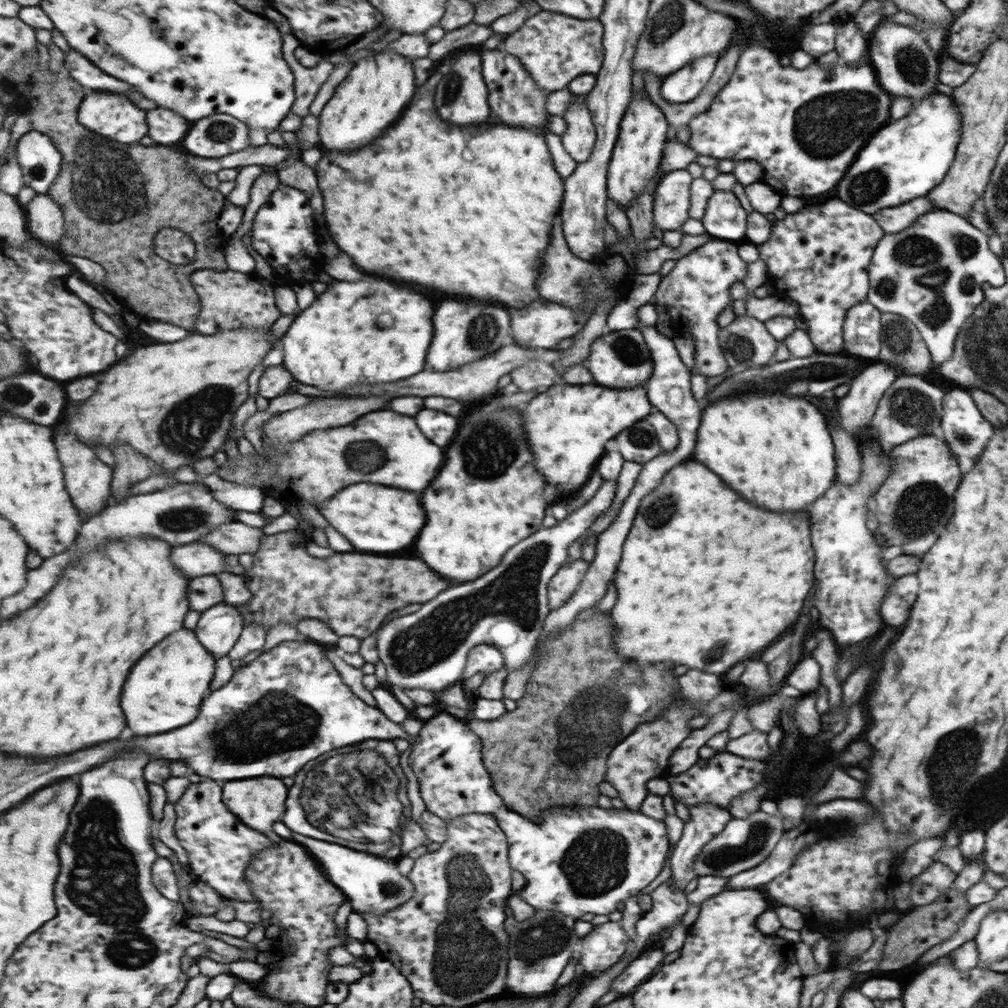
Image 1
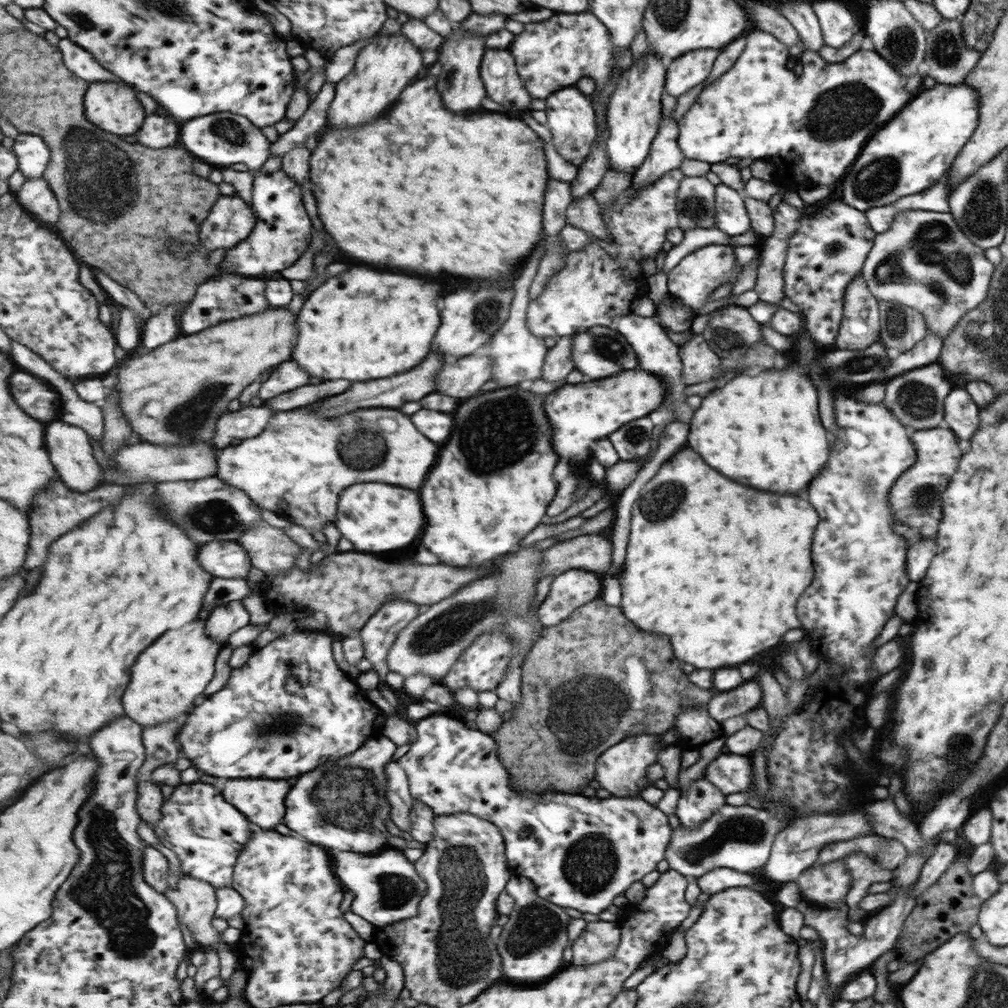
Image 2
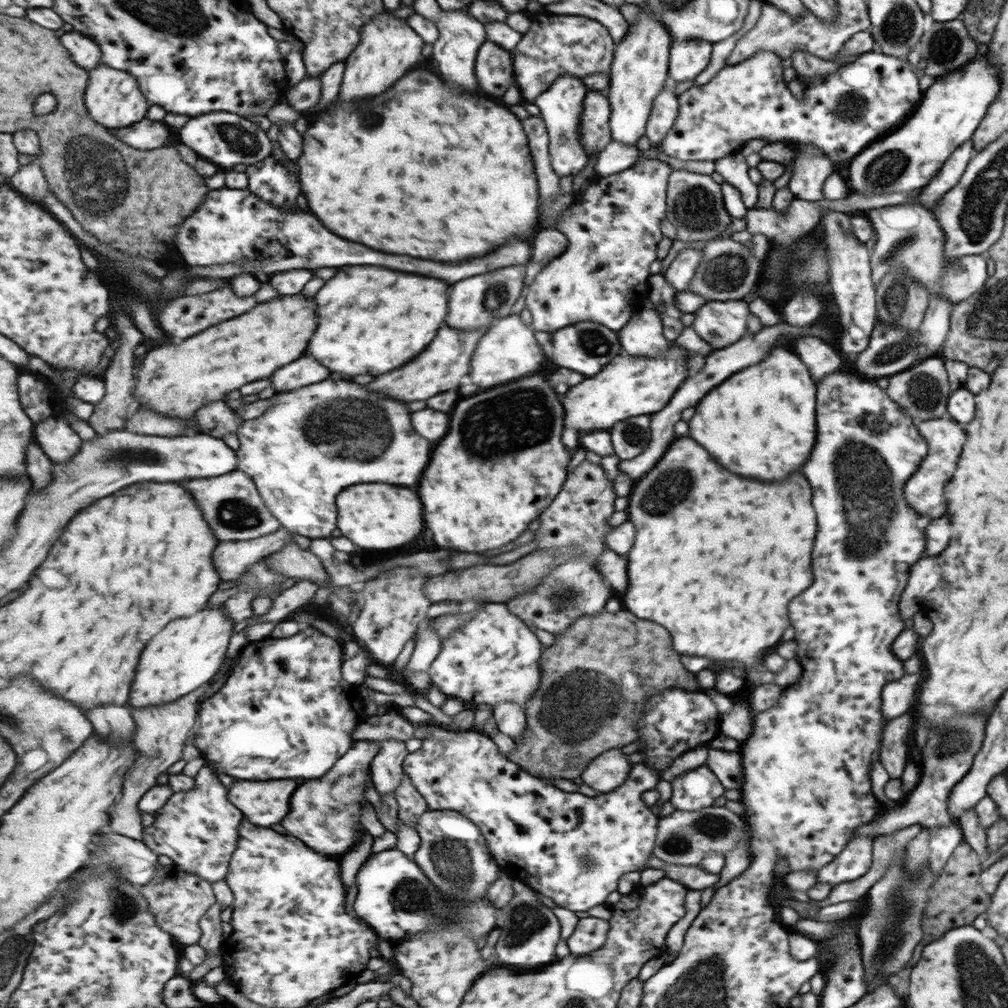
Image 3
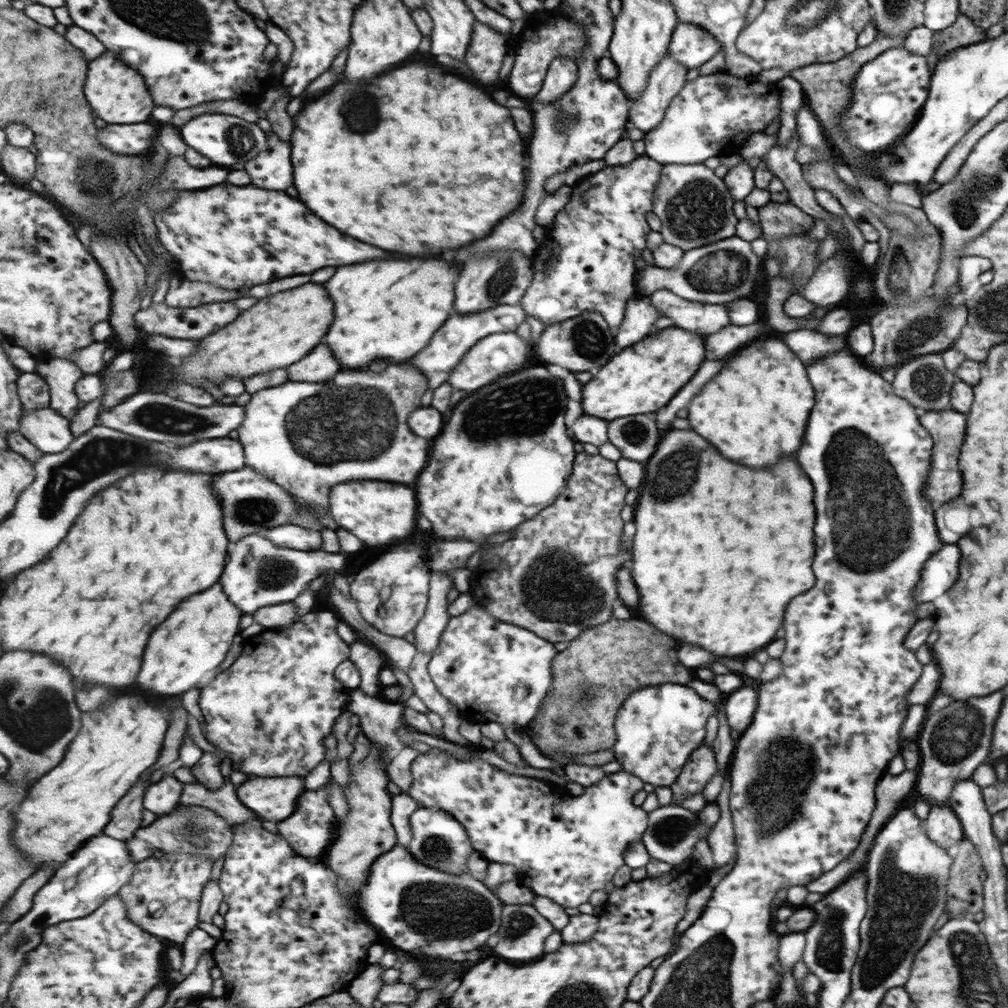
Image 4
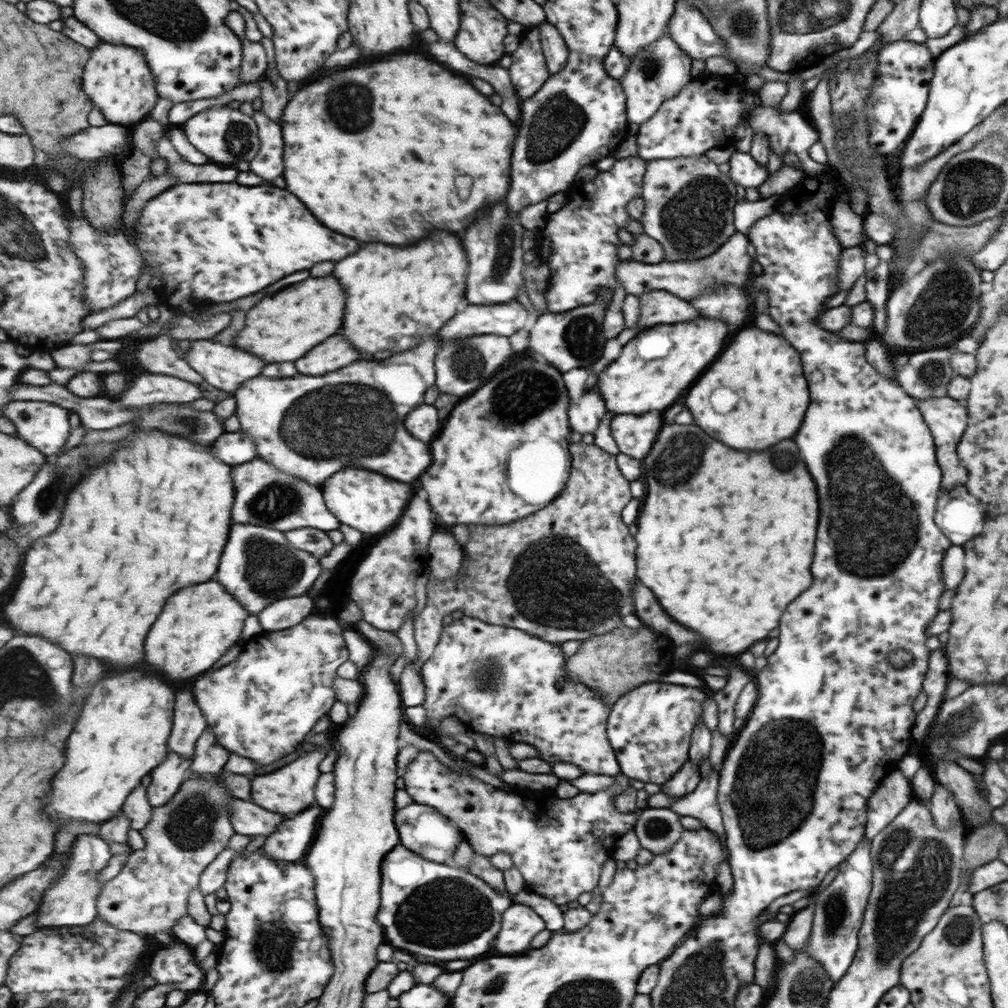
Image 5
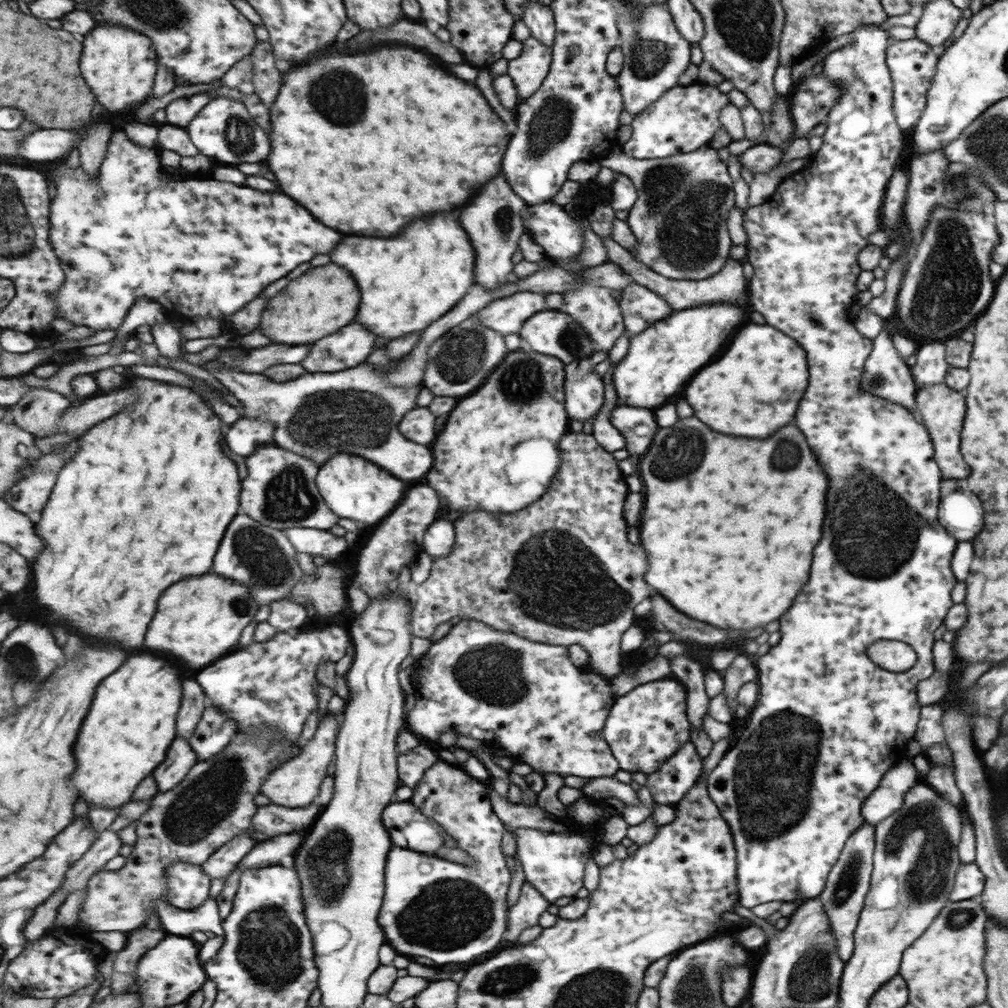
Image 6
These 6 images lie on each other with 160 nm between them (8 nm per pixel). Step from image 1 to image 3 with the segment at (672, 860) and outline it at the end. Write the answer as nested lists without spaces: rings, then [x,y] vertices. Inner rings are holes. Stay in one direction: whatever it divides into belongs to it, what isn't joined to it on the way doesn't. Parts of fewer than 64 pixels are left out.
[[[706,764],[677,775],[671,782],[668,800],[674,810],[692,811],[711,807],[715,797],[721,797],[723,787]]]

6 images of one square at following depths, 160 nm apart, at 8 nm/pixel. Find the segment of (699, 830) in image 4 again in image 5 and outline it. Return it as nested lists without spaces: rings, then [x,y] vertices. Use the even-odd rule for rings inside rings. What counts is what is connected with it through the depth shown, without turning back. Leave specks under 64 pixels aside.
[[[652,805],[642,809],[632,828],[640,848],[649,850],[653,855],[669,850],[683,830],[677,813],[665,806]]]

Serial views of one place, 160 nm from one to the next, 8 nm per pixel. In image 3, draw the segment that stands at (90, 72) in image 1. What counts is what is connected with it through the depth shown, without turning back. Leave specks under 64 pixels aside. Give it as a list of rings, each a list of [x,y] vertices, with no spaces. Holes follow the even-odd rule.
[[[71,30],[64,33],[60,39],[69,48],[73,60],[88,71],[97,68],[97,65],[102,62],[101,47],[90,36]]]

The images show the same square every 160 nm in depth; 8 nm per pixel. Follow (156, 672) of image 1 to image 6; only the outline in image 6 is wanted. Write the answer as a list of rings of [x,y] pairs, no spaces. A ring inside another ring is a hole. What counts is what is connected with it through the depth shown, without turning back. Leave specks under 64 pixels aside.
[[[220,574],[189,576],[189,580],[173,584],[173,588],[161,596],[161,608],[149,626],[145,646],[159,654],[175,654],[165,658],[191,670],[205,668],[239,644],[243,631],[254,622],[253,618],[261,606],[253,600],[249,588],[235,579]]]

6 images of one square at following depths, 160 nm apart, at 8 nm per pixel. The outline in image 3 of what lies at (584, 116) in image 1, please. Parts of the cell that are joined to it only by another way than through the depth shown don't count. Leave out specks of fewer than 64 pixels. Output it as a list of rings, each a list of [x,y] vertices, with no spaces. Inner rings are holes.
[[[563,75],[551,85],[549,90],[540,94],[535,100],[534,105],[538,113],[546,123],[550,135],[550,155],[551,167],[553,171],[563,178],[573,177],[585,168],[588,163],[588,156],[579,143],[579,116],[583,112],[583,97],[586,88],[579,77],[573,75]]]

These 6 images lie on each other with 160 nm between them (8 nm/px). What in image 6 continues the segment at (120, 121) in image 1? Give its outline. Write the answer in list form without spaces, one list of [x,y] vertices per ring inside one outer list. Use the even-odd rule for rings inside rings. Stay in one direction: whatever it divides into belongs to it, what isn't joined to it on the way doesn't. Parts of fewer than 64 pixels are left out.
[[[105,21],[98,23],[82,40],[84,54],[80,58],[80,67],[103,108],[117,113],[127,108],[139,109],[145,104],[153,92],[159,67],[158,52],[151,38],[141,31]]]

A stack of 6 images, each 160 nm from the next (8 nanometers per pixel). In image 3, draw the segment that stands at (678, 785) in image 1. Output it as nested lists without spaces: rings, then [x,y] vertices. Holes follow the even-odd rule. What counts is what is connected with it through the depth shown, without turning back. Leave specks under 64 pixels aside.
[[[708,749],[705,764],[717,777],[723,788],[741,788],[743,784],[743,767],[738,751]]]

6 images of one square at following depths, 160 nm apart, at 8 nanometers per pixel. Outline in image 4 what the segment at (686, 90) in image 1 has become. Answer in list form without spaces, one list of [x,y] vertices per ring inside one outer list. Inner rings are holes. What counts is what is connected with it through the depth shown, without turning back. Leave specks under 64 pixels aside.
[[[678,23],[672,32],[669,56],[685,65],[685,68],[698,68],[722,50],[722,47],[721,41],[704,28],[689,23]]]

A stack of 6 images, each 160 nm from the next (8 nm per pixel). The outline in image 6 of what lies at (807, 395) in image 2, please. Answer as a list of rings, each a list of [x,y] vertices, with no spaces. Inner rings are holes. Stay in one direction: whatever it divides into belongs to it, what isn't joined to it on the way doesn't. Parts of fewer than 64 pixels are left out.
[[[747,324],[731,338],[721,358],[693,376],[685,388],[685,400],[693,408],[693,416],[721,434],[765,438],[793,420],[805,386],[805,352],[767,324]]]

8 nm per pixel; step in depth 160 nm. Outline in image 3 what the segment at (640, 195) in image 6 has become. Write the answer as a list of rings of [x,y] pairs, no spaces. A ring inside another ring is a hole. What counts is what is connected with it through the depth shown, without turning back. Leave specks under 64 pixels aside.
[[[685,168],[672,170],[667,178],[664,218],[675,229],[675,240],[681,242],[711,241],[727,234],[730,223],[728,211],[724,208],[720,184],[709,175],[689,172]]]

